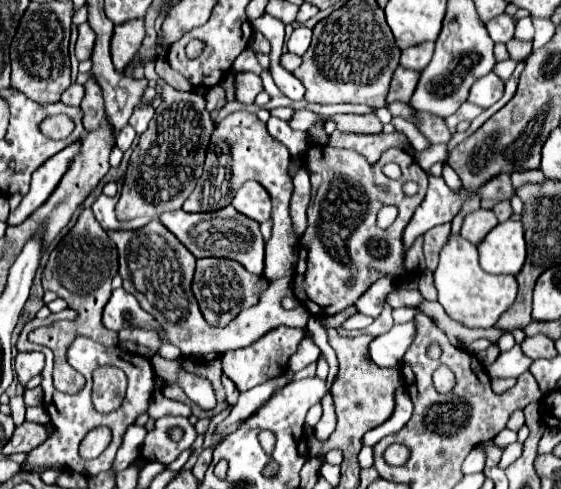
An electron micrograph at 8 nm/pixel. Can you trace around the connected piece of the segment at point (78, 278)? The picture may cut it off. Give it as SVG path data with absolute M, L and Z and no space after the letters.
M84 208L78 216L78 222L66 234L58 246L50 252L46 270L42 274L42 286L44 290L56 292L60 298L68 302L70 308L78 310L78 320L70 324L54 324L52 330L38 330L30 332L28 340L48 346L54 352L54 388L66 394L78 394L84 384L84 376L66 364L66 348L70 346L70 340L74 336L84 334L94 338L96 342L106 342L106 346L116 346L118 344L118 334L102 328L102 308L106 306L106 300L110 298L110 282L118 272L118 252L116 246L110 242L108 234L104 228L96 222L94 214L90 208Z

